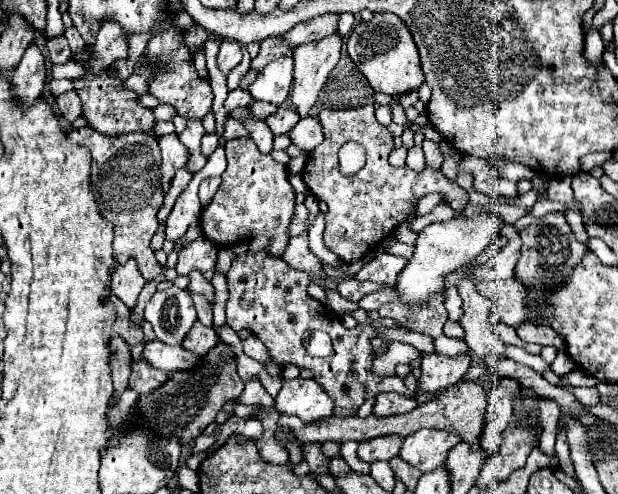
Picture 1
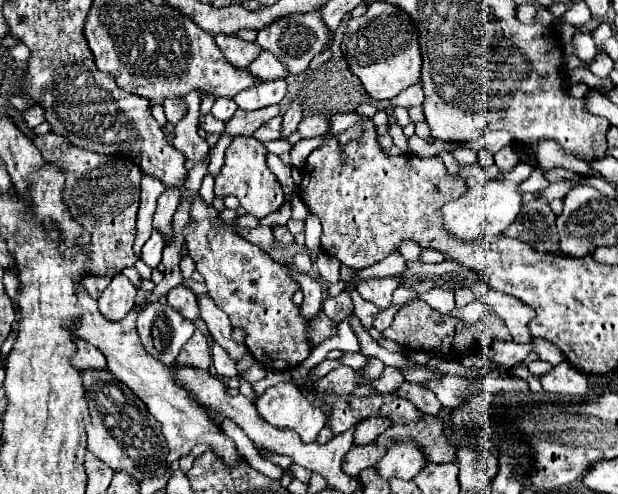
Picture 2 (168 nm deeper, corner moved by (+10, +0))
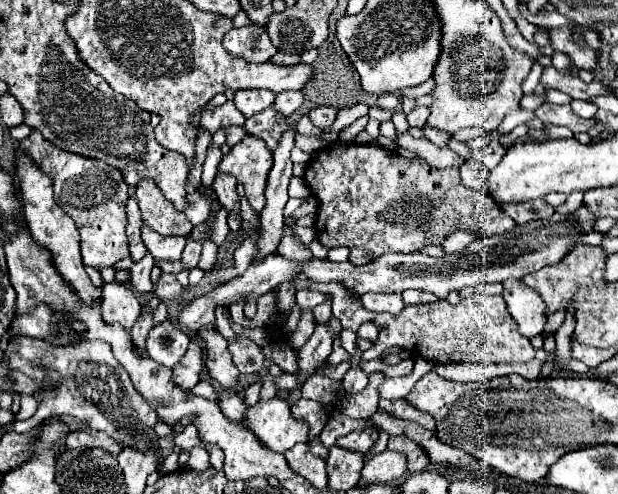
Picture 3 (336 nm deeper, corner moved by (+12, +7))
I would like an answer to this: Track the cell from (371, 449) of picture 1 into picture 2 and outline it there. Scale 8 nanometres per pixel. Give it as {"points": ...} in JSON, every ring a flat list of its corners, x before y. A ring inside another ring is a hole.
{"points":[[366,444,366,446,352,446,344,460,342,460,342,470,348,476,358,478,364,468,376,466,376,462,386,454,386,448,378,448,378,444]]}

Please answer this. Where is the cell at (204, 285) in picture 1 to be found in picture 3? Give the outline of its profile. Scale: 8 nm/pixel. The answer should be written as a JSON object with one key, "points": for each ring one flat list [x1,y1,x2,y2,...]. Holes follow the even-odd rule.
{"points":[[236,335,234,341,228,341,228,351,240,373,252,375,252,373,258,373,264,365,262,347,256,345,254,341,246,339,244,335]]}

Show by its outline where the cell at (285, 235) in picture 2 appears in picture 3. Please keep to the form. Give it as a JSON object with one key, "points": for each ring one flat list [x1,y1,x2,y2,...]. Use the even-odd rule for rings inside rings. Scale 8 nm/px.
{"points":[[284,225,284,233,282,233,282,239,280,239,280,245,278,245,278,253,282,257,286,257,286,259,292,259,292,261,308,261,308,259,312,259,310,249,306,249,300,243,296,233,292,233,292,229,288,229,288,225]]}

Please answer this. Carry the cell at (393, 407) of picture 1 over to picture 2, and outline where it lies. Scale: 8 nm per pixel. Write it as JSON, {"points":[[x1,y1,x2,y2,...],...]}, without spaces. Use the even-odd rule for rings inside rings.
{"points":[[364,420,362,424,358,424,358,428,354,430,354,444,372,444,382,432,386,432,390,428,390,420]]}

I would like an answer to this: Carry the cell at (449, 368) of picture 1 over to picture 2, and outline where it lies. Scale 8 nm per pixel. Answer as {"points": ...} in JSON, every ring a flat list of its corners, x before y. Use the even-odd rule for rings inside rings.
{"points":[[404,382,398,392,396,392,400,398,406,398,410,400,422,414,428,414,428,416,438,416,440,410,442,410,442,404,438,402,438,398,434,396,434,392,426,390,424,386,420,384,412,384,412,382]]}

